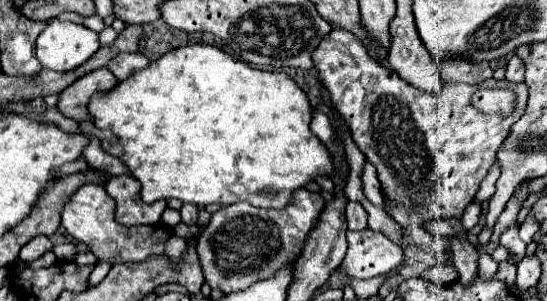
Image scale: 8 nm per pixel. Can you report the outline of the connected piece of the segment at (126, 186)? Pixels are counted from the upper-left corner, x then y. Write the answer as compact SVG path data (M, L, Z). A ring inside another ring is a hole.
M130 175L110 177L106 183L108 195L116 201L116 221L126 227L160 223L160 217L166 209L166 201L146 205L140 197L140 187L142 185Z

